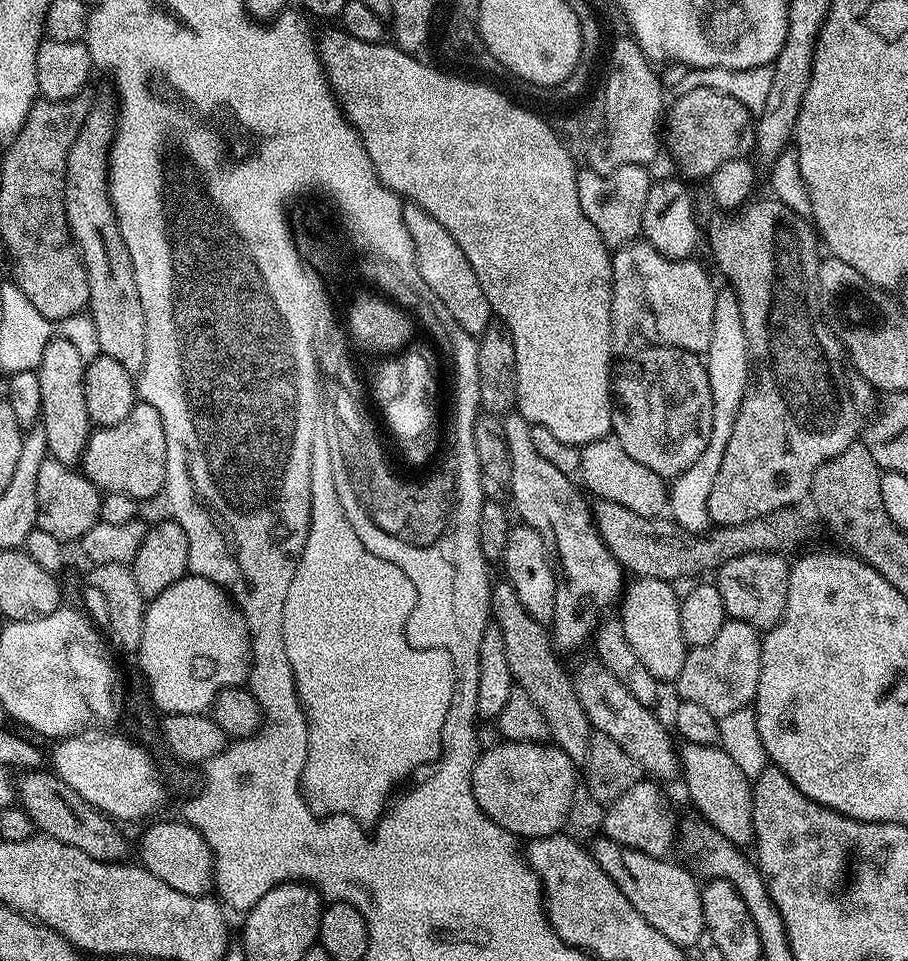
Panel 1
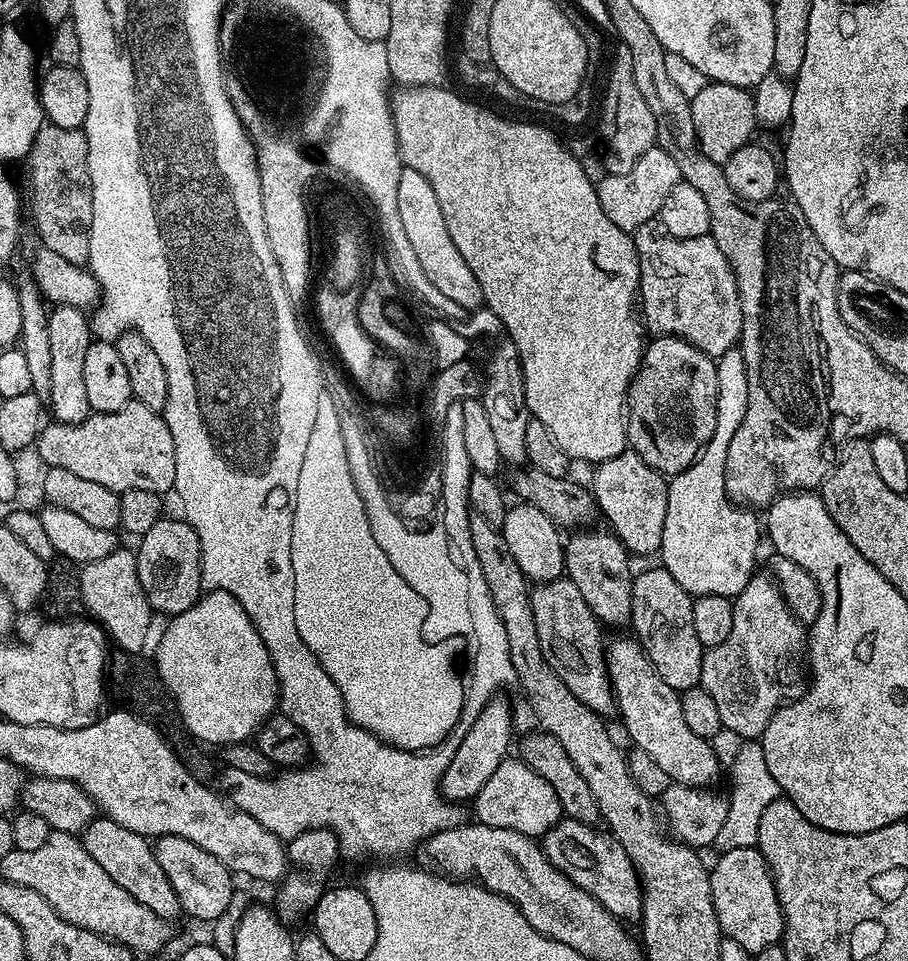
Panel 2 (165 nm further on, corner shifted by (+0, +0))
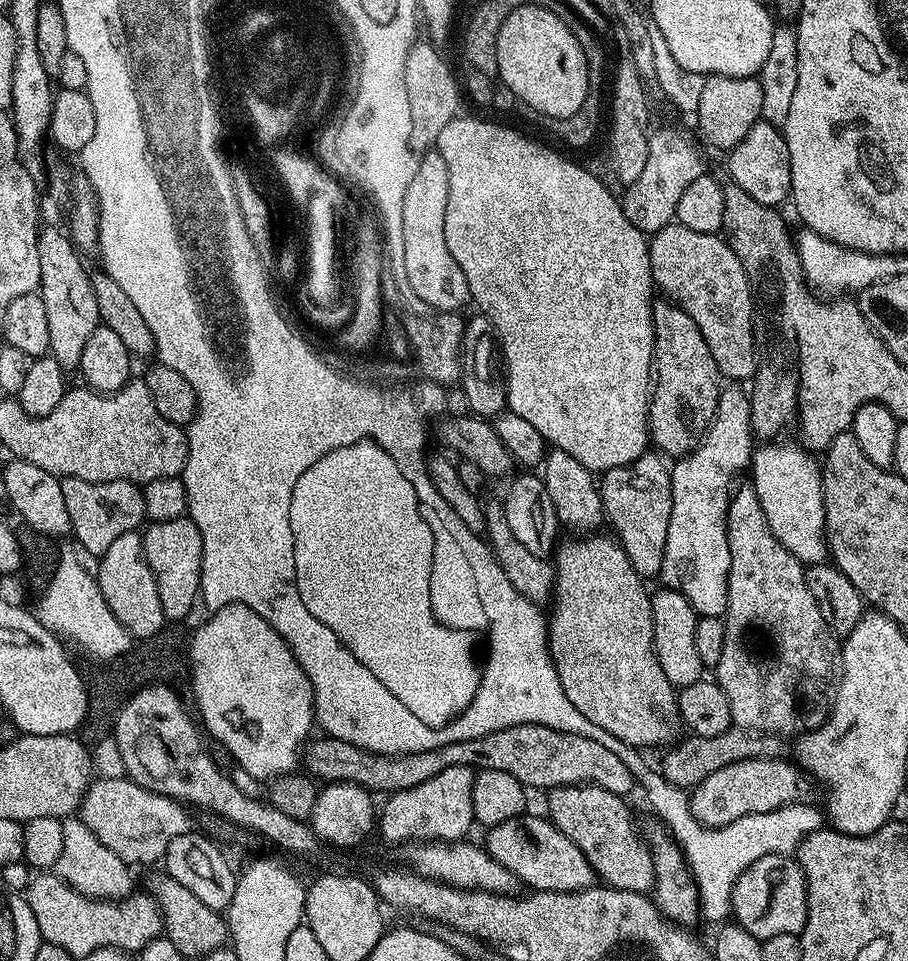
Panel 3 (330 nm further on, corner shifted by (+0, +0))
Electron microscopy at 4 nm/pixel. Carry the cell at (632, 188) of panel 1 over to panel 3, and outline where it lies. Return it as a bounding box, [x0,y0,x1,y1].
[620,128,706,234]

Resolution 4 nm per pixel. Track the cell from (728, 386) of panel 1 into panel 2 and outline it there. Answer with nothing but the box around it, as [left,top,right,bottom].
[658,347,762,598]

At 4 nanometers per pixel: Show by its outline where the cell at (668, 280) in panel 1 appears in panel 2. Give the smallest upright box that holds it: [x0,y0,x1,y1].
[631,219,742,358]

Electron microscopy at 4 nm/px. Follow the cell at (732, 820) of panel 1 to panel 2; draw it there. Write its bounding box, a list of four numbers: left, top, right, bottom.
[606,635,720,788]

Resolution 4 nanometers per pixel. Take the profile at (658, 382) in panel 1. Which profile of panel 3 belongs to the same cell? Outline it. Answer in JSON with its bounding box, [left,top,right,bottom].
[648,298,722,458]

